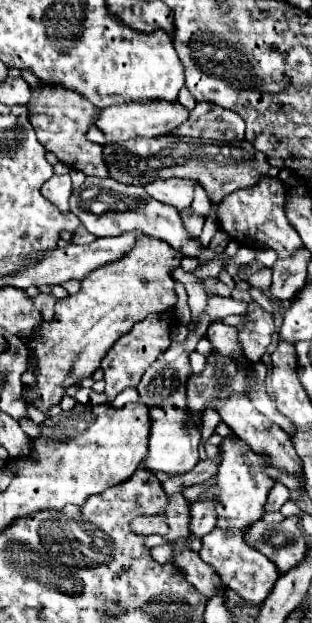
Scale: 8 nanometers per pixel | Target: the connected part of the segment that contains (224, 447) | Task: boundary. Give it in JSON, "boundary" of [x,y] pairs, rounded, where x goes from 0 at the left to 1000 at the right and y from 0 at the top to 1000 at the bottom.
{"boundary":[[[721,700],[708,709],[708,745],[696,758],[696,774],[638,796],[638,803],[696,799],[702,806],[696,848],[651,860],[638,892],[696,915],[696,921],[734,944],[760,947],[772,960],[785,960],[804,970],[837,970],[869,950],[881,931],[894,928],[888,909],[875,909],[875,902],[862,902],[862,896],[849,896],[830,883],[811,883],[779,870],[785,848],[843,828],[843,809],[856,803],[862,787],[881,777],[875,767],[849,761],[856,748],[862,735],[849,729],[798,722],[798,716],[772,709],[772,703]]]}

